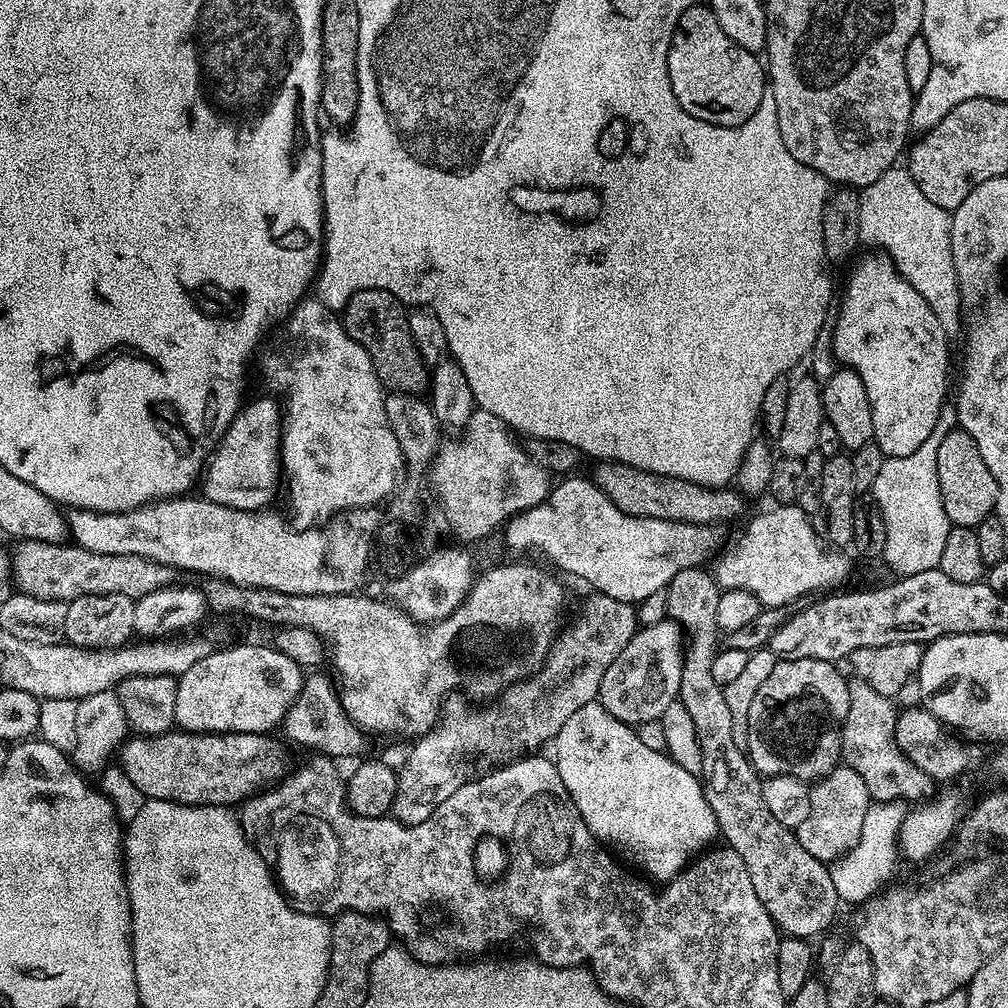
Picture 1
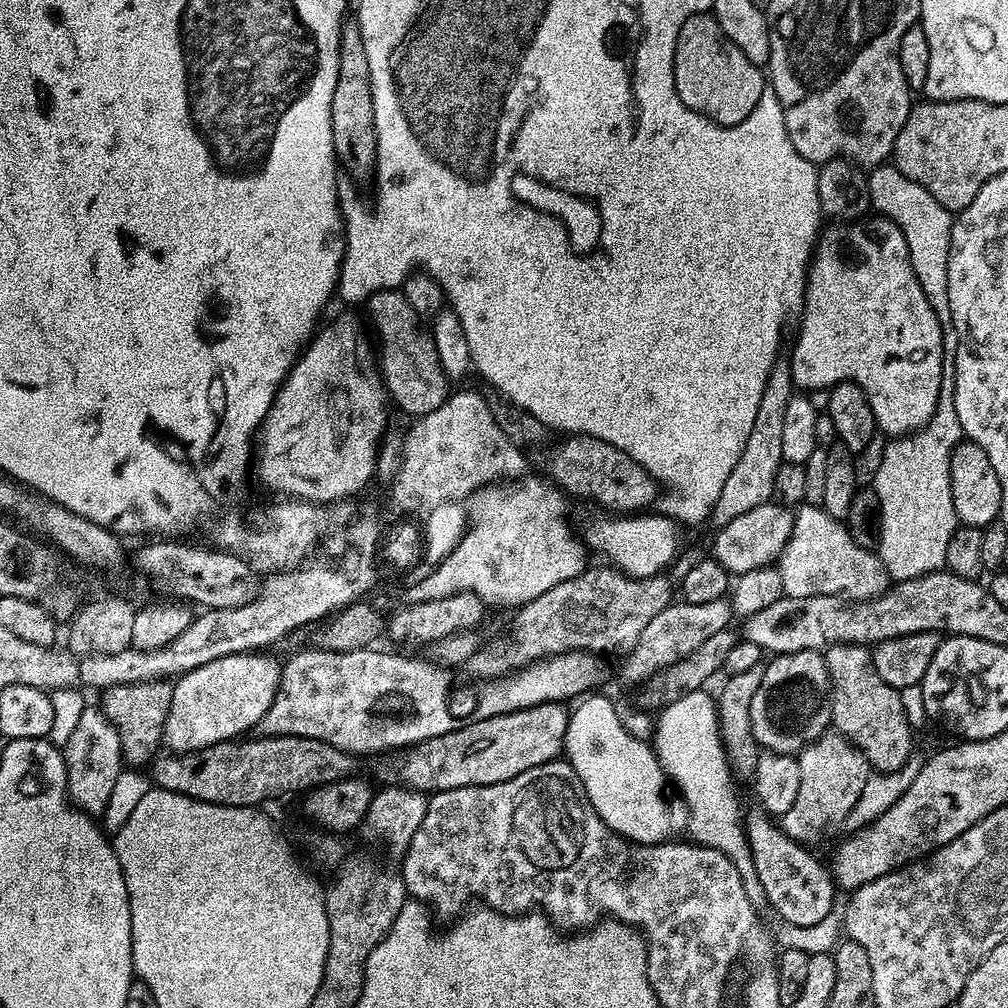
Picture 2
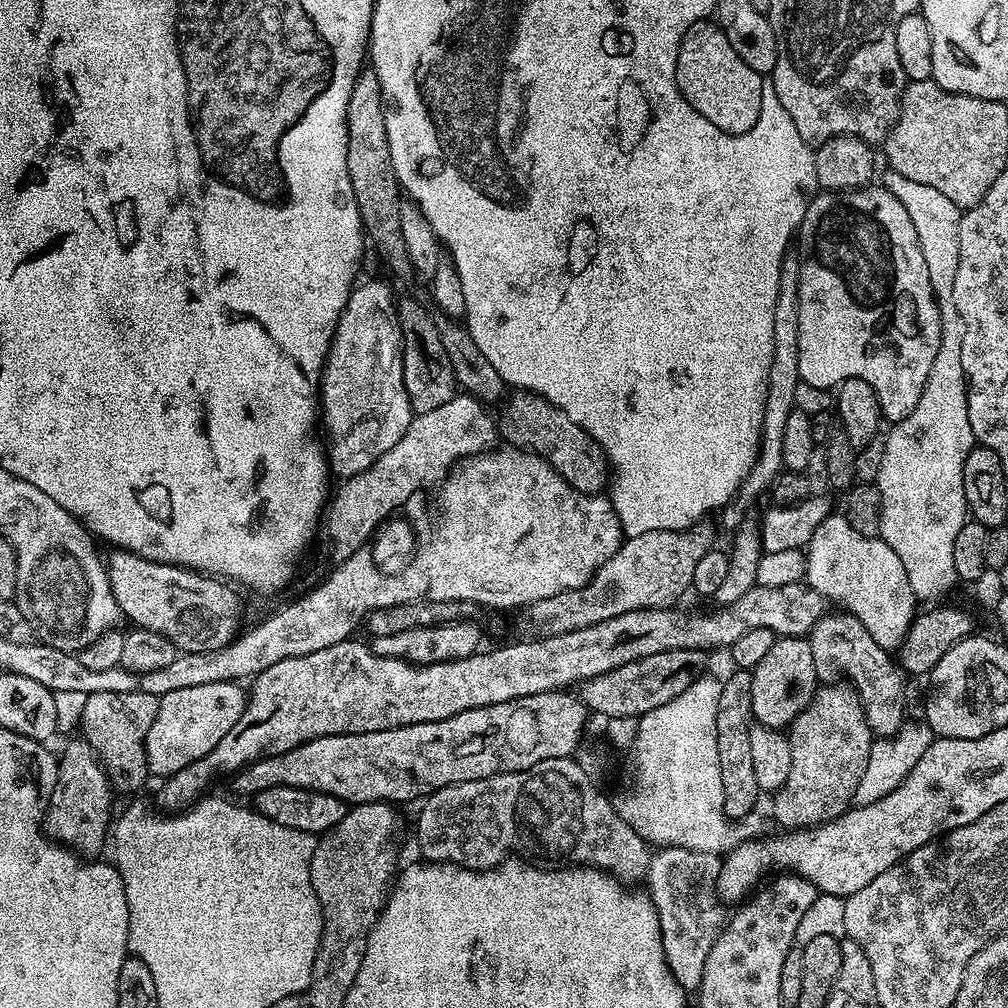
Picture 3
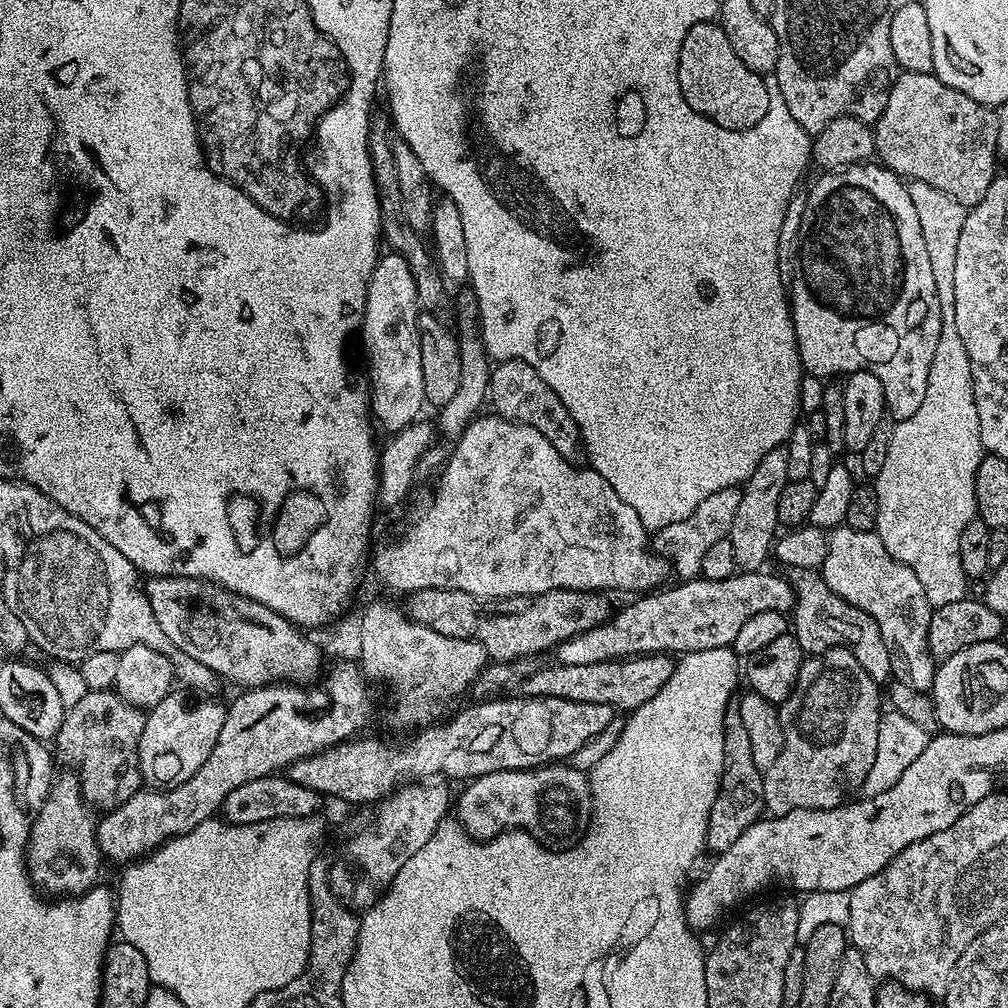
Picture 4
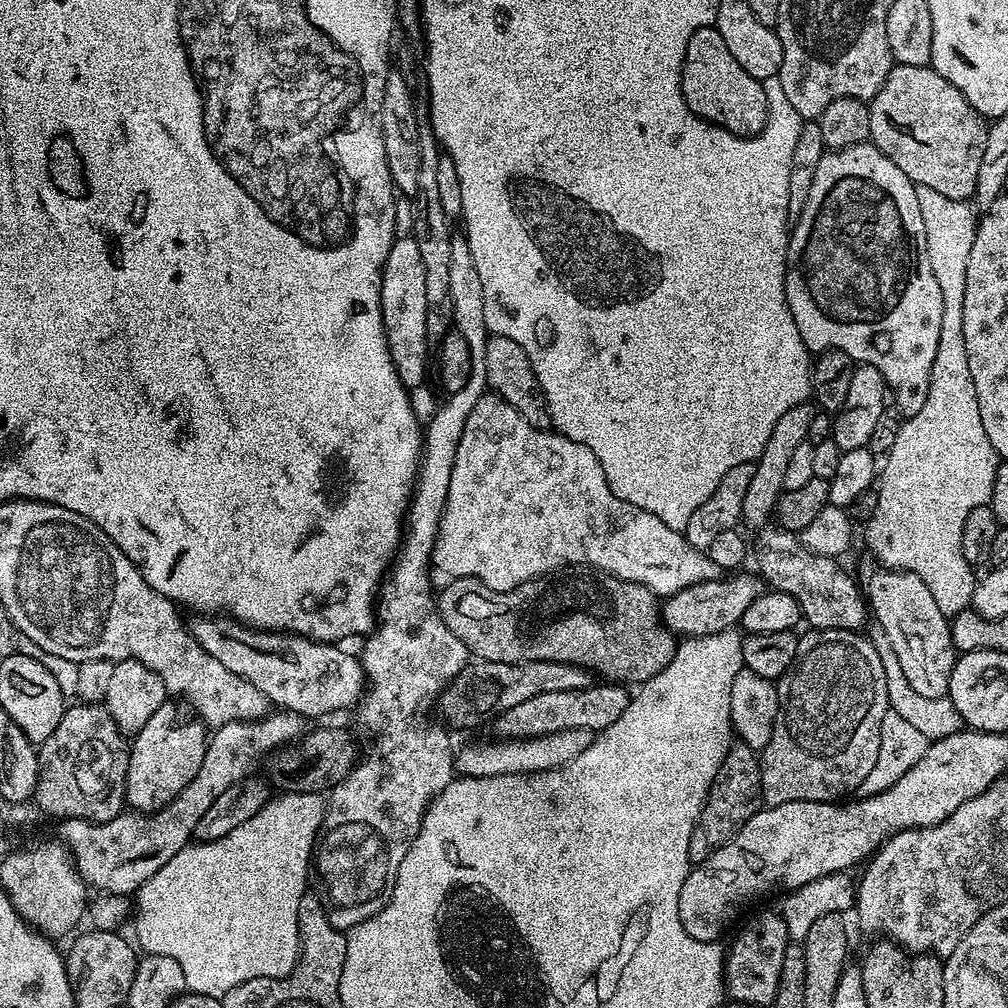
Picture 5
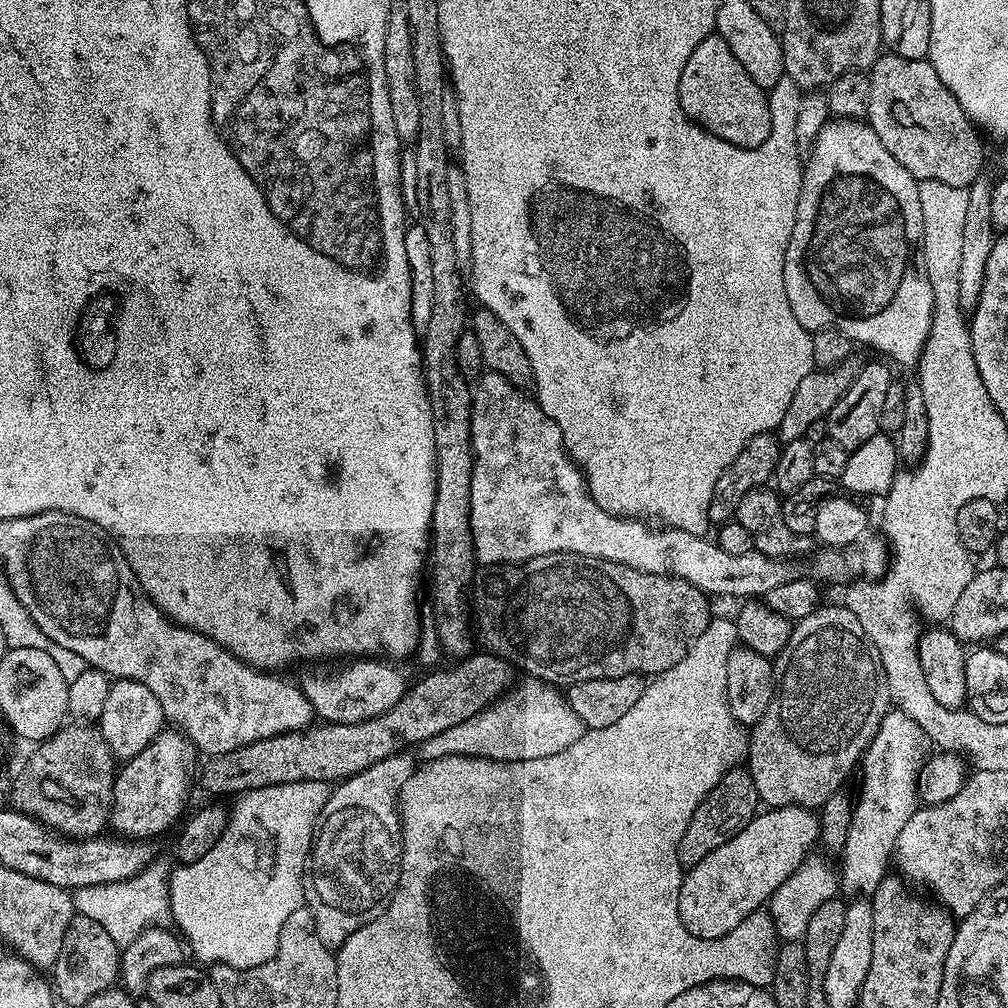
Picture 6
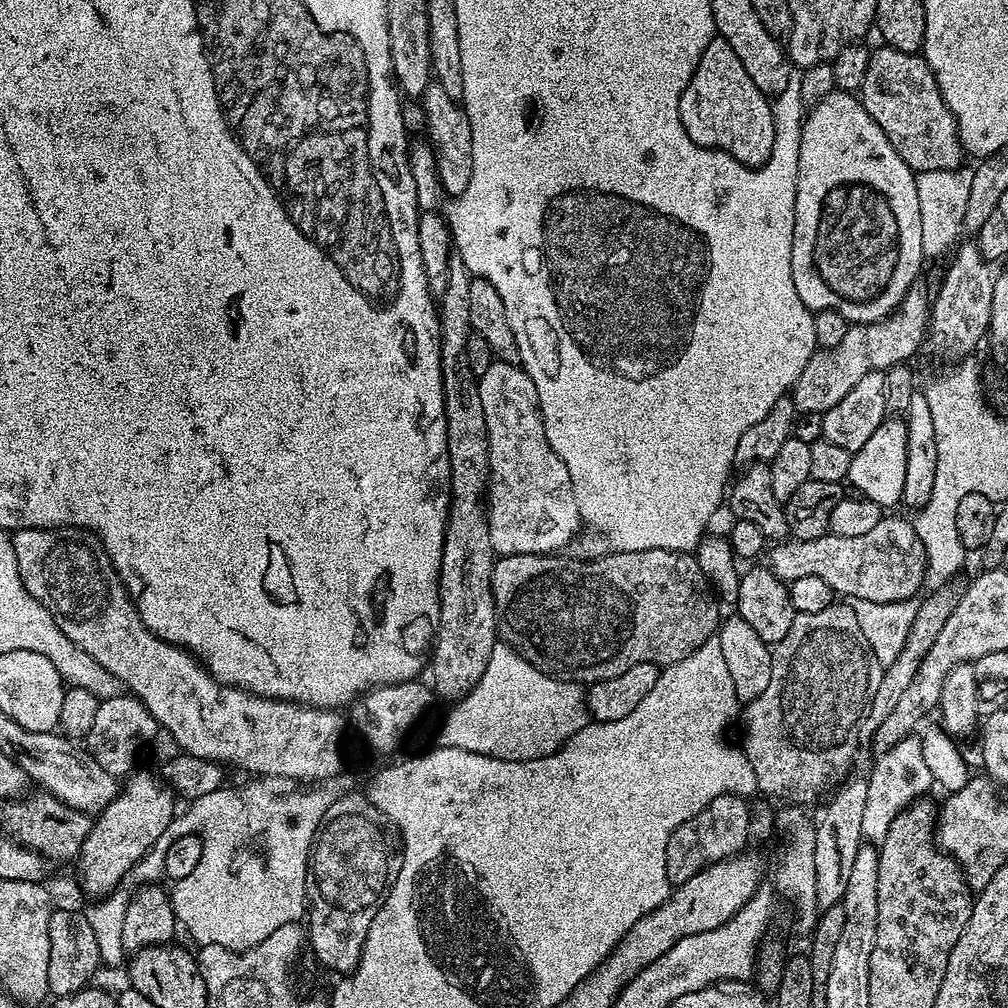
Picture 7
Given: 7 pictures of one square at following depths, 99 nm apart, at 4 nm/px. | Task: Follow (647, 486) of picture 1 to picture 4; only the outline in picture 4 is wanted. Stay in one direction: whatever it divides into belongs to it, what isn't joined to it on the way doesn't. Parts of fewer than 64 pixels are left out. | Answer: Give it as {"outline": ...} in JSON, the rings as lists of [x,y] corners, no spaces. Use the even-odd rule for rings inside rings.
{"outline":[[[521,360],[499,361],[488,374],[488,400],[496,407],[493,408],[495,415],[534,426],[534,430],[538,430],[538,434],[542,434],[542,438],[546,438],[546,442],[550,442],[550,446],[554,446],[554,450],[562,454],[562,458],[575,461],[576,455],[581,455],[582,441],[574,418],[570,418],[558,394],[554,394],[554,390],[546,386],[546,382],[542,382],[534,366]]]}

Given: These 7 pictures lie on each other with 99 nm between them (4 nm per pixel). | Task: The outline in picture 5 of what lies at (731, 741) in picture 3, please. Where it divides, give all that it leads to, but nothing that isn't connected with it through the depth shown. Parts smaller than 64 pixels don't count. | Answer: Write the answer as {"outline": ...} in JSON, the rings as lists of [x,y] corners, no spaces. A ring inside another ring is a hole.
{"outline":[[[739,742],[733,743],[728,749],[726,758],[714,778],[712,788],[708,791],[708,800],[700,811],[698,822],[690,834],[690,850],[688,859],[693,865],[703,862],[714,850],[718,850],[755,812],[762,807],[760,795],[760,757],[750,746]]]}

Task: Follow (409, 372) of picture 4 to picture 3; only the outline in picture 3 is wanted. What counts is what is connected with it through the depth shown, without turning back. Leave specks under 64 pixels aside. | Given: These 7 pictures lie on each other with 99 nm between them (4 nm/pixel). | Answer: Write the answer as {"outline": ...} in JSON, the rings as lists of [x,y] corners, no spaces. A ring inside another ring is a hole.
{"outline":[[[380,280],[357,283],[348,296],[332,335],[332,345],[328,348],[328,358],[324,361],[320,378],[318,400],[322,405],[322,422],[324,418],[328,436],[332,439],[332,449],[328,448],[326,455],[331,471],[335,475],[337,472],[340,478],[357,476],[374,466],[374,462],[378,462],[378,458],[382,458],[382,454],[391,450],[398,438],[406,434],[406,426],[410,426],[414,415],[402,378],[402,346],[396,301],[391,286]]]}

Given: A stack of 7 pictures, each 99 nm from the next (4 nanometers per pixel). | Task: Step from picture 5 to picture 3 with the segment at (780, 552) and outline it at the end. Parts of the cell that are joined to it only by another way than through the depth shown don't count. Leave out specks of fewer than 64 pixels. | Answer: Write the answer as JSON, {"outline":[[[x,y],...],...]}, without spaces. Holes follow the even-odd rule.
{"outline":[[[836,610],[833,616],[832,613],[824,615],[813,626],[806,639],[814,654],[814,670],[817,681],[836,682],[843,678],[860,695],[860,704],[864,708],[866,722],[870,726],[873,737],[893,736],[906,722],[906,715],[904,716],[904,680],[906,681],[906,676],[890,653],[882,650],[882,646],[878,646],[878,642],[874,642],[874,638],[870,638],[870,630],[866,630],[866,626],[862,626],[858,617],[843,610]]]}

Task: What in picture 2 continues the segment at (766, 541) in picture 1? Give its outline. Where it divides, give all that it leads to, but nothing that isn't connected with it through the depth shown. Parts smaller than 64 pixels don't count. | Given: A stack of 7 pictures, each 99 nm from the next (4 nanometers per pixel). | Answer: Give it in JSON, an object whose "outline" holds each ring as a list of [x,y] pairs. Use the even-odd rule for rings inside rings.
{"outline":[[[801,503],[792,518],[792,536],[786,542],[778,561],[784,595],[794,598],[807,596],[846,596],[850,600],[871,600],[883,596],[890,587],[890,577],[884,563],[871,548],[863,548],[854,542],[847,523],[834,519],[823,507]]]}

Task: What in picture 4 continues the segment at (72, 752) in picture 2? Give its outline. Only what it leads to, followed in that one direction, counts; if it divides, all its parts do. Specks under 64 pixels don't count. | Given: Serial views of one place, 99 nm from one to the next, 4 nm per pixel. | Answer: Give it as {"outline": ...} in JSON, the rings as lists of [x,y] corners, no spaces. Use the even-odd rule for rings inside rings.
{"outline":[[[64,770],[53,779],[52,789],[46,794],[42,806],[36,810],[36,820],[28,835],[26,845],[26,863],[28,876],[41,893],[51,894],[56,898],[75,898],[84,895],[97,883],[100,876],[102,857],[96,841],[97,817],[93,809],[84,800],[80,789],[80,778],[71,770]]]}

